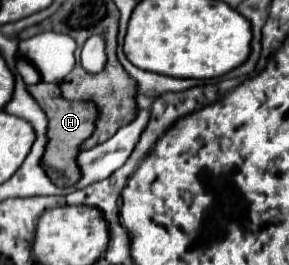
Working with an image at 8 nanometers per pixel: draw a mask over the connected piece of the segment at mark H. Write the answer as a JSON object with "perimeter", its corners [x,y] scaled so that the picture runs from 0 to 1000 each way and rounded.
{"perimeter":[[[135,309],[121,325],[100,325],[100,355],[121,370],[121,385],[156,415],[163,445],[170,445],[170,483],[163,483],[163,521],[170,543],[156,558],[156,589],[142,604],[142,626],[156,634],[156,649],[170,657],[170,672],[211,702],[253,702],[273,679],[273,626],[266,626],[266,581],[280,566],[280,543],[322,506],[329,491],[329,460],[343,445],[343,415],[322,385],[246,385],[225,377],[211,355],[211,332],[197,317],[163,317],[163,309]]]}

